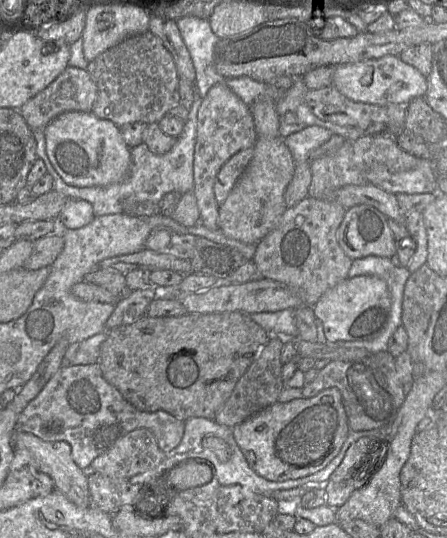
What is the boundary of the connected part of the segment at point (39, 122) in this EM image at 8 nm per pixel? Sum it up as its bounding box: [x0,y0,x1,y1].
[19,66,98,131]

